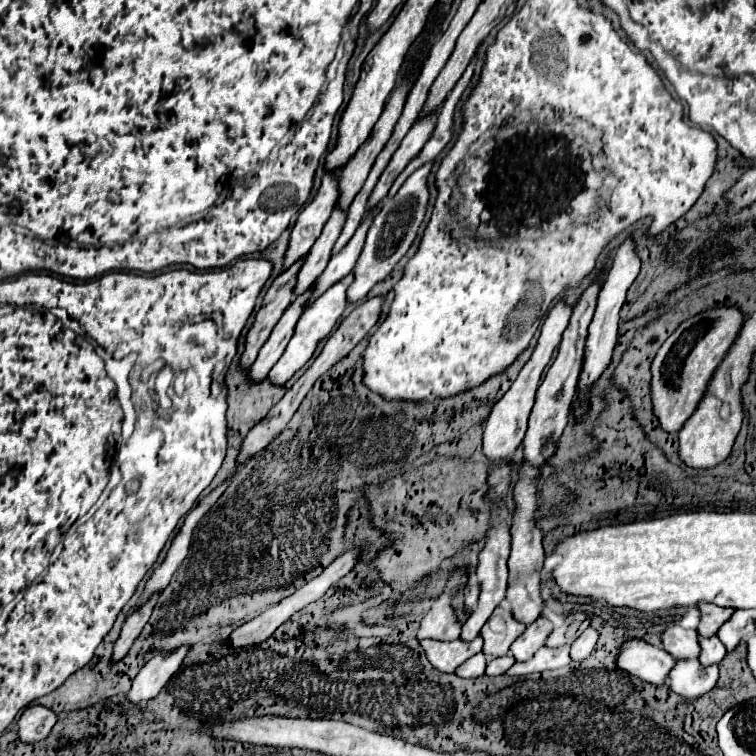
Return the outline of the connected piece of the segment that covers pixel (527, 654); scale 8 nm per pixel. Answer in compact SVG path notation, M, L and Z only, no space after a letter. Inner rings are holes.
M546 616L538 618L538 620L536 620L532 626L528 626L526 632L512 644L512 648L510 648L512 656L514 656L516 660L520 660L520 662L532 658L532 656L536 654L536 650L544 646L544 642L546 642L548 634L552 632L552 628L554 628L554 626L552 626L552 622L550 622Z

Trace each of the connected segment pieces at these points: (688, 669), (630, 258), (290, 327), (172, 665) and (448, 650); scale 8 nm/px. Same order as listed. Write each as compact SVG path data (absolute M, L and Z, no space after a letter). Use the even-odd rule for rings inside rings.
M678 660L670 672L670 690L684 698L700 698L718 682L718 666L700 666L698 660Z
M626 238L618 248L616 248L616 254L614 254L614 260L612 260L612 268L608 270L606 274L606 282L600 290L600 296L598 296L598 308L596 308L596 314L594 314L594 320L590 324L590 334L588 334L588 342L586 342L586 352L584 352L584 366L582 366L582 372L580 372L580 380L578 380L578 388L580 392L584 394L590 384L594 384L594 380L600 378L600 374L606 370L606 366L610 364L610 358L612 358L612 350L616 346L616 334L618 334L618 322L620 322L620 308L626 300L626 292L628 288L632 286L632 282L636 280L640 272L640 258L636 254L636 244L632 238Z
M310 286L304 294L300 294L300 296L296 296L296 298L292 300L292 304L288 306L288 310L284 310L280 322L274 326L274 330L272 330L268 342L260 348L258 358L256 358L256 362L252 364L252 368L250 368L250 378L252 378L254 382L264 380L264 378L268 376L270 368L274 366L274 362L276 362L276 360L282 356L282 352L286 350L286 344L288 344L288 340L290 340L292 334L294 334L296 322L300 320L306 302L312 298L312 288L314 288L314 286Z
M180 646L172 652L160 652L156 654L134 678L132 688L128 692L128 700L132 704L140 704L146 700L152 700L158 696L158 692L166 686L166 682L172 678L172 674L180 668L184 656L188 652L188 646Z
M478 636L476 642L462 642L462 640L454 640L454 642L436 642L436 640L422 640L420 642L426 658L430 660L430 664L446 674L454 674L454 670L466 662L468 658L472 658L474 654L482 652L482 638Z

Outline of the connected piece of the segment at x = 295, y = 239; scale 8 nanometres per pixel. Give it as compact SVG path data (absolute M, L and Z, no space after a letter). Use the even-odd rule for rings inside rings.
M340 170L326 172L318 194L298 216L298 220L292 228L292 236L290 236L290 244L288 244L288 252L286 252L286 260L284 260L284 270L290 268L298 258L308 254L308 250L312 248L312 242L316 242L316 238L320 236L320 230L322 230L324 222L328 220L328 214L336 206L338 178L340 178Z

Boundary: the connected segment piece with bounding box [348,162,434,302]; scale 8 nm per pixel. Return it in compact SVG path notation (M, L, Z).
M428 162L424 166L420 166L398 190L398 194L390 200L384 202L380 214L374 218L368 236L366 236L366 244L364 250L356 262L354 268L354 276L356 280L352 282L352 286L348 288L348 302L358 302L362 298L366 298L366 294L370 292L370 288L384 280L392 268L398 264L398 260L408 252L408 248L412 246L418 228L426 216L426 208L428 208L428 200L430 200L430 190L428 190L428 174L432 170L434 162Z

